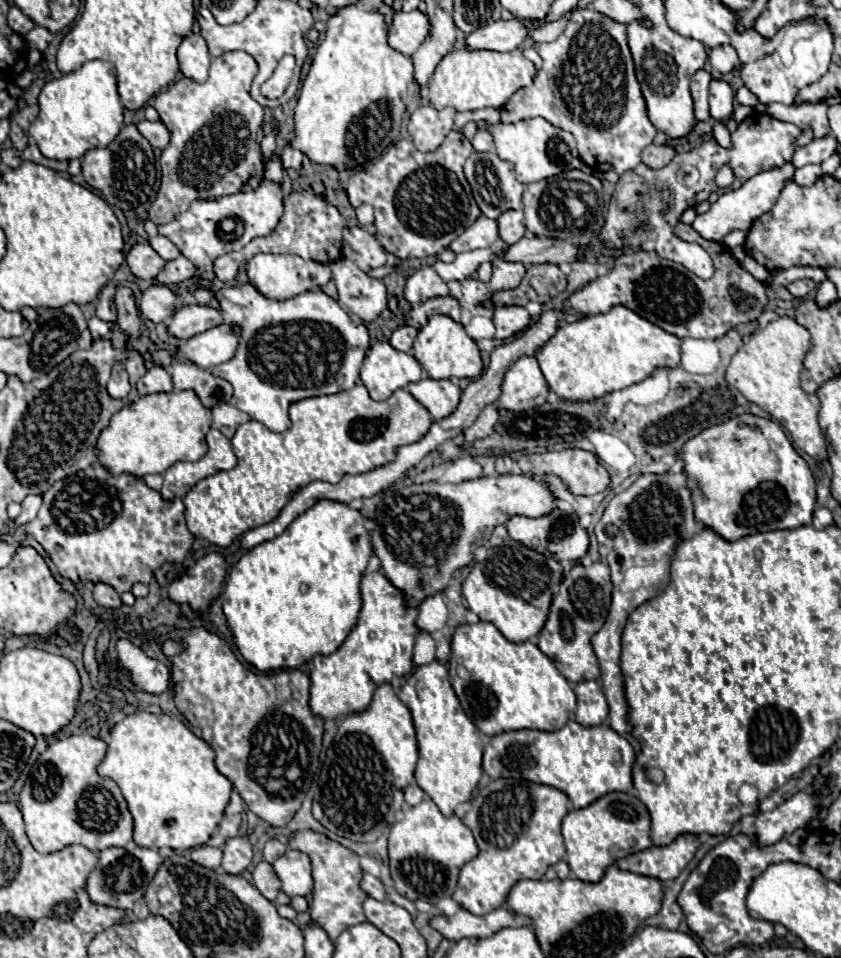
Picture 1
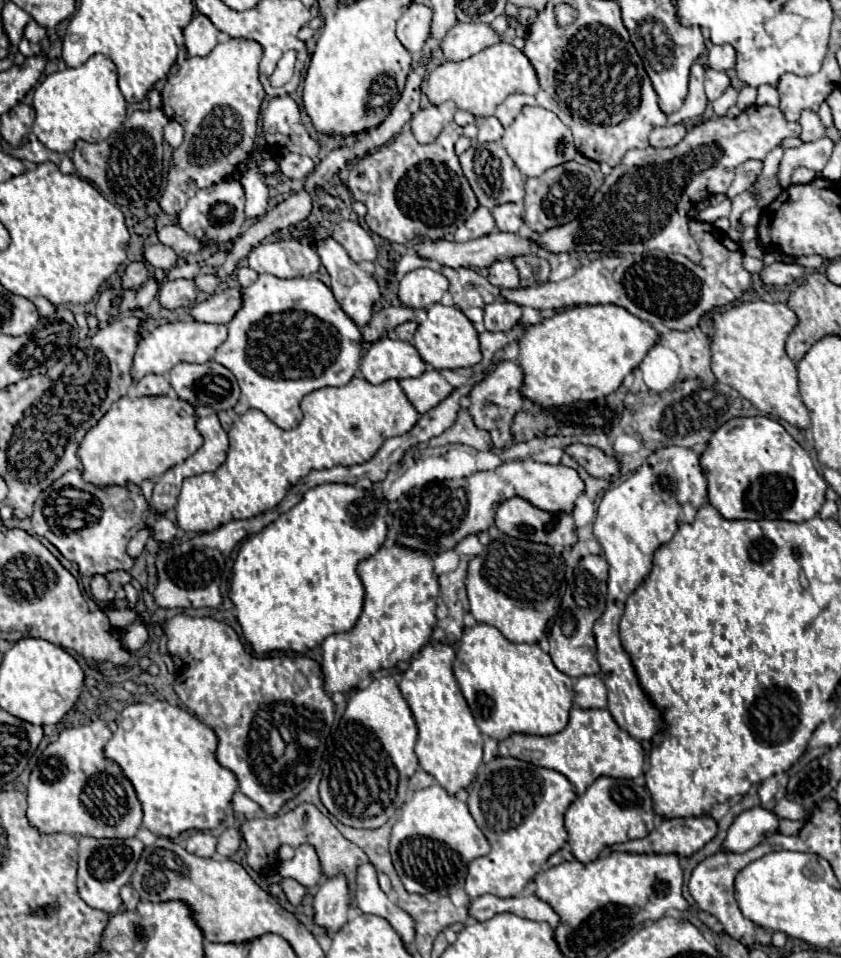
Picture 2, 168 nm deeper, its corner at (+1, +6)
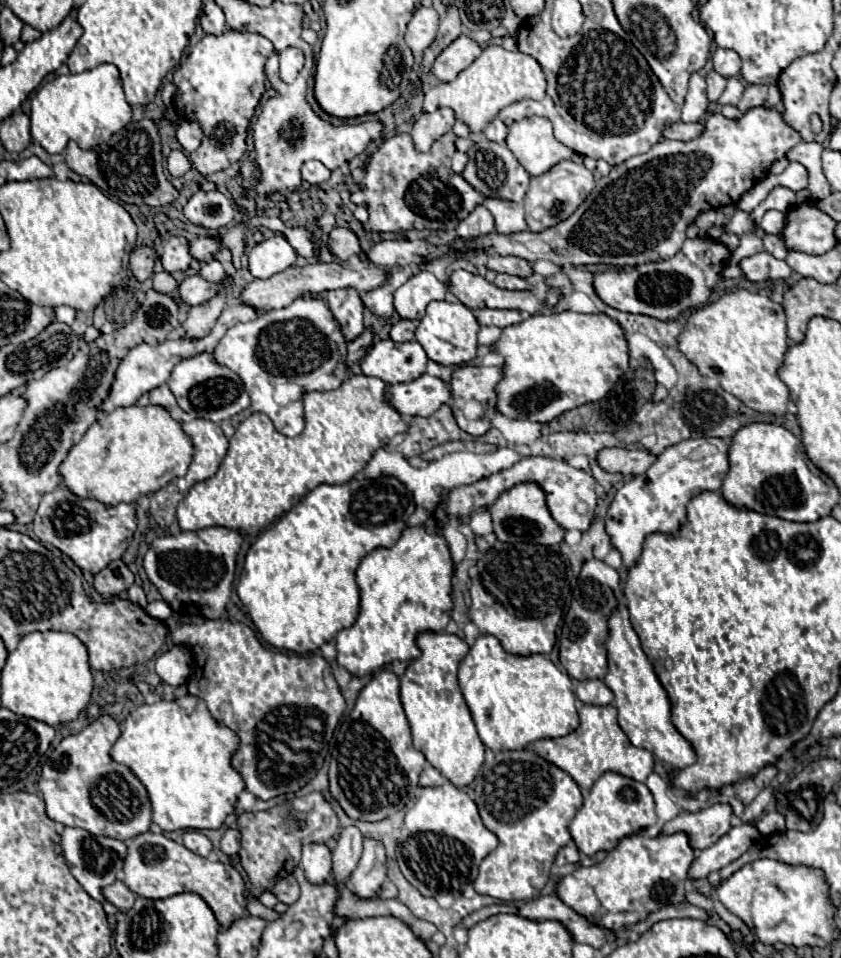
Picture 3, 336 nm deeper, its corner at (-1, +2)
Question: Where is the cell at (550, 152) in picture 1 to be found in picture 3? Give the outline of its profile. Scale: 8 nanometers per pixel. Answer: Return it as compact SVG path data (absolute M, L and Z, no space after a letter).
M527 117L513 123L509 127L507 147L533 177L573 157L573 149L555 139L553 123L545 117Z

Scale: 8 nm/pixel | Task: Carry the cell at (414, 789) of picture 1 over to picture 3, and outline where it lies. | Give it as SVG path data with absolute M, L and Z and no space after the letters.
M427 765L427 767L423 769L423 773L421 773L419 785L423 785L423 787L433 787L433 785L443 785L445 781L447 781L447 779L445 779L435 767Z

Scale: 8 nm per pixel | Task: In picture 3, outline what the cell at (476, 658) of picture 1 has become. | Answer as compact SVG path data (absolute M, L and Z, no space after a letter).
M479 635L467 657L459 663L459 685L461 693L471 709L473 721L477 725L477 733L483 745L491 751L509 751L509 749L525 749L537 739L545 737L563 737L579 727L577 715L577 697L573 693L571 677L561 671L551 659L545 655L529 655L517 657L507 653L501 643L491 635Z

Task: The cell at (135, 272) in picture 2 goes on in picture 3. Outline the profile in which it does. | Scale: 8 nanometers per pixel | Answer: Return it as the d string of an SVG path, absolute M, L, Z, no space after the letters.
M137 245L131 251L131 271L139 281L145 281L153 277L153 265L155 265L155 249L149 245Z

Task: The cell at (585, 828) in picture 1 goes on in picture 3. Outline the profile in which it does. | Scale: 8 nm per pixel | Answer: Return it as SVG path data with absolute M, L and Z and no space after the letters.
M607 771L593 783L583 807L571 821L569 831L581 853L595 855L599 851L611 851L623 837L637 833L639 829L649 829L655 823L655 801L645 783L629 779L615 771Z

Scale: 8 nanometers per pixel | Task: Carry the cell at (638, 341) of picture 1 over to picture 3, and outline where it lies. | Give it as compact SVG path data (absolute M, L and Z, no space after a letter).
M605 313L531 315L517 325L505 327L493 343L493 351L505 359L503 379L497 383L497 411L509 419L539 423L549 423L569 409L603 399L629 369L627 339Z

